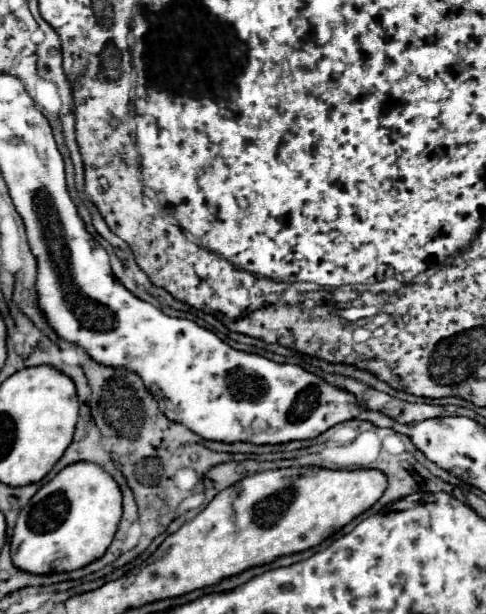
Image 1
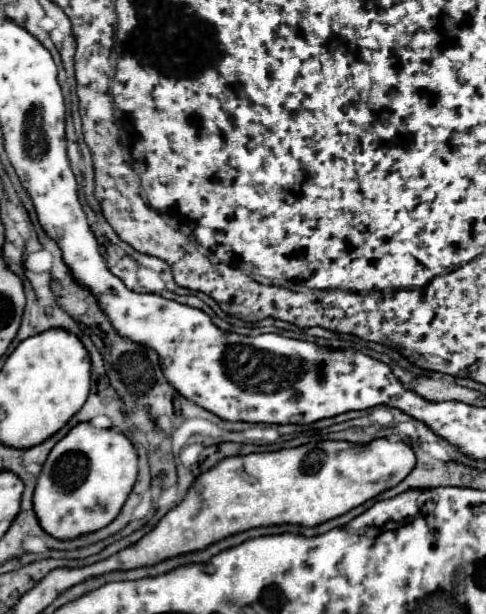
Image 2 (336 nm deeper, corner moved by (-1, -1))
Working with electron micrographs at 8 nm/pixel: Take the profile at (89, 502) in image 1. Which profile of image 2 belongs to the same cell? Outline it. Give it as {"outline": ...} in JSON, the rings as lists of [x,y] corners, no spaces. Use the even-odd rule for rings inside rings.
{"outline":[[[90,421],[74,425],[50,451],[36,483],[34,511],[42,529],[56,539],[74,539],[102,529],[120,513],[136,475],[136,447],[122,431],[98,429]]]}

